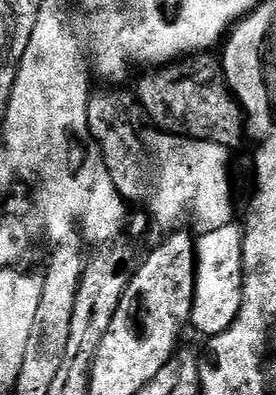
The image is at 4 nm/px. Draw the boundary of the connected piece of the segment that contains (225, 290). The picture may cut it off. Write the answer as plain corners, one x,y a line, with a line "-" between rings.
237,224
224,225
199,235
196,242
195,296
192,301
190,324
203,337
225,331
237,318
241,307
244,278
243,229

